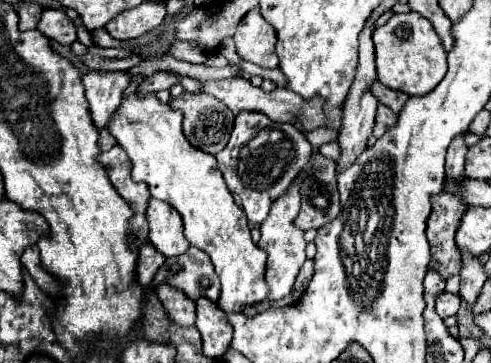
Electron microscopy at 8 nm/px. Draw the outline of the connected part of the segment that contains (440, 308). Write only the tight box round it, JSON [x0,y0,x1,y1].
[437,293,461,319]

